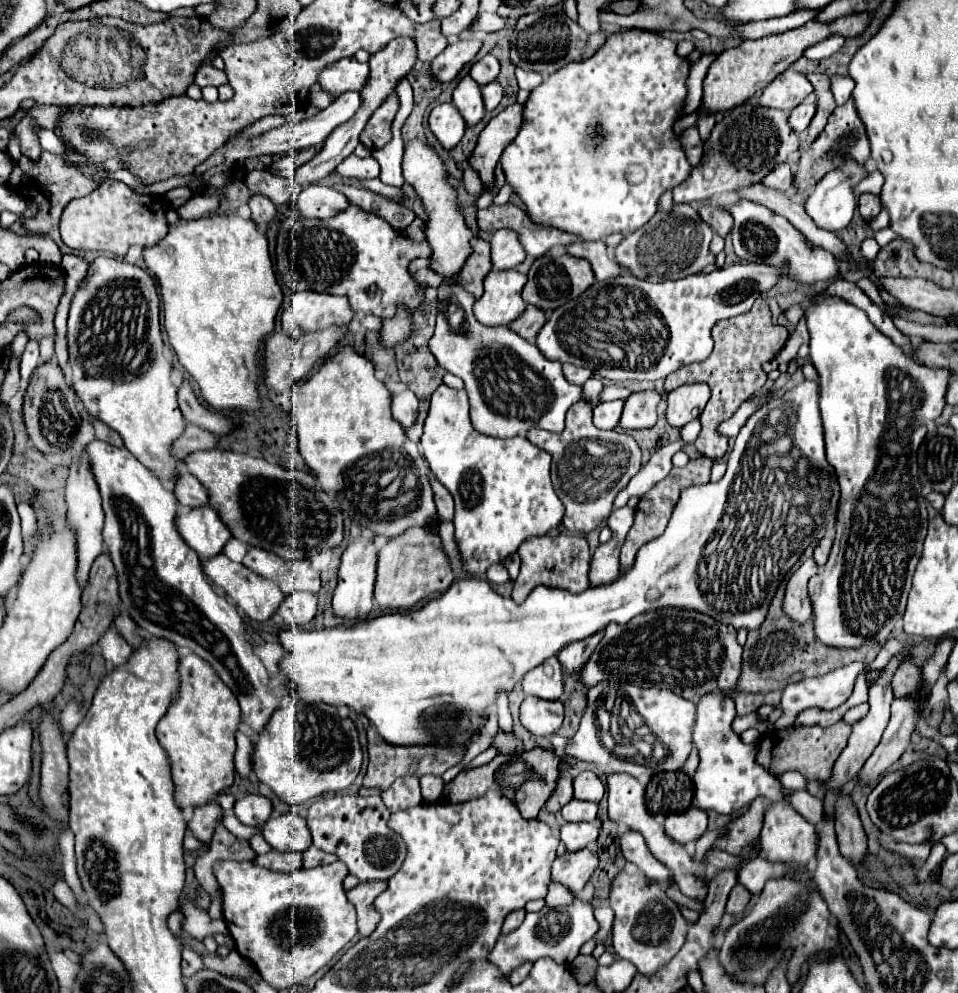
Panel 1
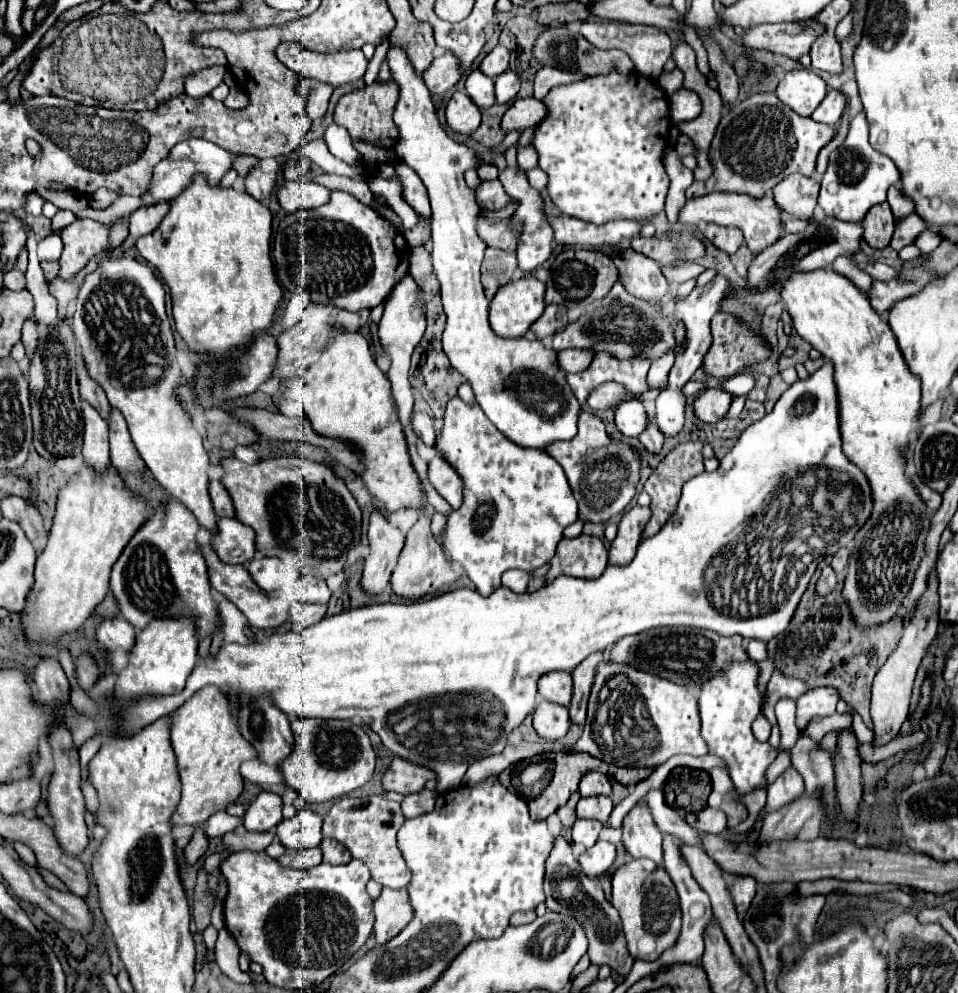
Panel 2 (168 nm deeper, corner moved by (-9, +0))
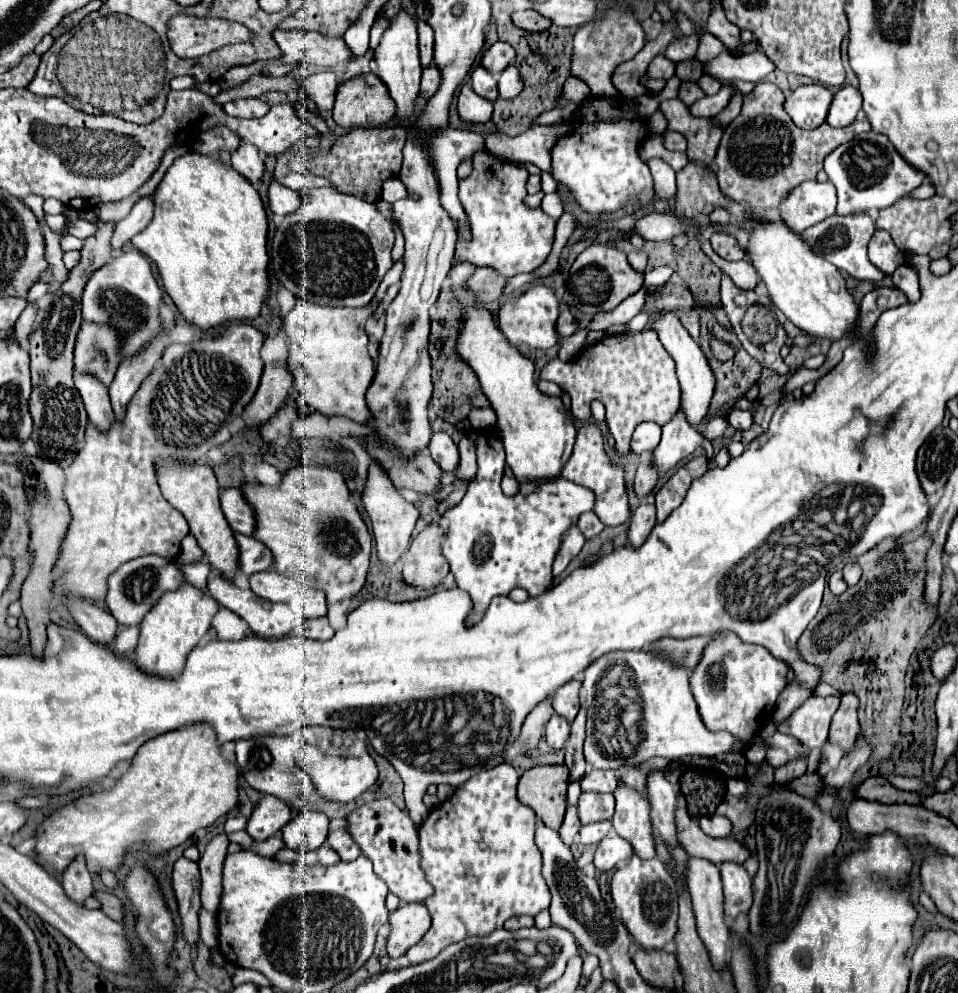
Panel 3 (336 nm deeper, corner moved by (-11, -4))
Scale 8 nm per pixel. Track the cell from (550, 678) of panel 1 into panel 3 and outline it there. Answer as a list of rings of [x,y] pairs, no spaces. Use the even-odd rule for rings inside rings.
[[[572,679],[564,683],[560,689],[556,689],[556,693],[552,693],[552,709],[562,717],[566,717],[568,721],[572,721],[580,709],[580,699],[578,699],[580,685],[582,685],[580,681]]]

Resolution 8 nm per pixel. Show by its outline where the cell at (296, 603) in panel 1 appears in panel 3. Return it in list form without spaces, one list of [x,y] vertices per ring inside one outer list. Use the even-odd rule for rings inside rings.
[[[318,617],[318,619],[306,619],[304,621],[304,633],[306,639],[320,639],[326,641],[334,635],[334,629],[328,623],[328,617]]]

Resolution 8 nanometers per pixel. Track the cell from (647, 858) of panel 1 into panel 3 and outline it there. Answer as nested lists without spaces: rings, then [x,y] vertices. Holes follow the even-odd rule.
[[[618,787],[614,791],[614,797],[616,813],[612,825],[616,833],[632,845],[636,857],[640,859],[656,857],[656,837],[650,819],[648,799],[628,787]]]

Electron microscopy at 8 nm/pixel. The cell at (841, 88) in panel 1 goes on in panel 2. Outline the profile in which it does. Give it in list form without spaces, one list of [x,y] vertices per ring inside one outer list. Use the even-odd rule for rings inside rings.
[[[860,113],[852,119],[844,143],[830,155],[830,163],[822,179],[818,205],[828,215],[838,217],[842,221],[862,221],[870,207],[886,201],[888,187],[896,185],[898,181],[900,181],[900,171],[894,165],[894,161],[870,145],[868,121],[866,115]]]

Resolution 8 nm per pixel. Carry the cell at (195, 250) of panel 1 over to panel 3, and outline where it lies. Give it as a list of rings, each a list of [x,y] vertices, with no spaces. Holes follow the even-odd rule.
[[[240,143],[232,153],[232,167],[224,167],[216,157],[202,157],[200,153],[186,153],[178,157],[166,171],[156,193],[156,207],[152,223],[130,239],[134,249],[150,257],[160,271],[166,293],[176,303],[182,317],[210,331],[216,325],[230,325],[234,319],[256,319],[266,303],[268,281],[268,215],[254,185],[260,185],[264,177],[264,161],[258,149],[250,143]]]

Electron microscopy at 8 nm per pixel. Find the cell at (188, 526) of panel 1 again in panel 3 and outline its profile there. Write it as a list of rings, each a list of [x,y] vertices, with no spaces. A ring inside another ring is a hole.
[[[236,533],[234,537],[236,537],[238,549],[240,549],[240,559],[238,559],[240,571],[244,571],[246,575],[252,575],[252,573],[270,569],[272,553],[264,543],[260,543],[254,537],[244,537],[240,533]]]

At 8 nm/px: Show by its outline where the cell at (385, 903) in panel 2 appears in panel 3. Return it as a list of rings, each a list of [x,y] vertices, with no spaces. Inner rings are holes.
[[[424,903],[400,905],[396,911],[390,911],[390,935],[386,941],[388,955],[398,959],[404,951],[416,945],[430,927],[430,915]]]

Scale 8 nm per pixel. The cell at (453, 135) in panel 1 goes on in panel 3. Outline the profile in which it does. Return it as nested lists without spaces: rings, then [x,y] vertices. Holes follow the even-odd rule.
[[[464,85],[460,89],[456,109],[458,109],[458,115],[462,121],[474,123],[474,125],[488,123],[492,117],[492,103],[482,99],[480,95],[476,95],[468,85]]]

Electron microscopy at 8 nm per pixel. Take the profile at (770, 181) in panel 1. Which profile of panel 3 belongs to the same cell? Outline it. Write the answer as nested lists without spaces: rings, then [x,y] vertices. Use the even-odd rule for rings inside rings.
[[[804,181],[780,203],[780,219],[794,231],[804,231],[836,213],[836,189],[832,183]]]

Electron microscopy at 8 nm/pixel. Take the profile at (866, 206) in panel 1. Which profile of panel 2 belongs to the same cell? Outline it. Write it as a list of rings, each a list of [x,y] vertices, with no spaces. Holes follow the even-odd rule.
[[[888,203],[874,205],[874,209],[870,209],[870,213],[866,213],[862,227],[864,227],[864,241],[872,249],[888,247],[892,233],[894,233],[894,215],[892,215]]]

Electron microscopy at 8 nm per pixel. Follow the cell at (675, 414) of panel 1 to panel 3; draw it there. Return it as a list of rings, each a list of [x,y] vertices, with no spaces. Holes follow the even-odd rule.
[[[732,409],[728,413],[728,423],[740,431],[748,429],[752,425],[752,413],[750,411],[742,411],[742,409]]]

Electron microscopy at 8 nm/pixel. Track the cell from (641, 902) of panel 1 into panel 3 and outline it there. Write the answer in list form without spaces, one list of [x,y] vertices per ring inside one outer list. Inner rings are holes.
[[[632,857],[630,863],[612,877],[612,899],[628,933],[642,949],[662,949],[666,943],[674,941],[678,929],[678,887],[660,859],[642,861]]]

